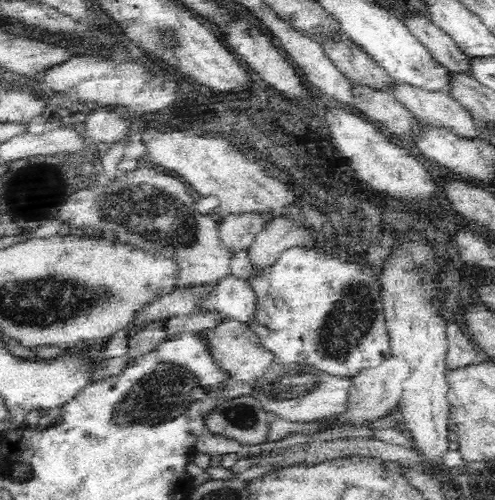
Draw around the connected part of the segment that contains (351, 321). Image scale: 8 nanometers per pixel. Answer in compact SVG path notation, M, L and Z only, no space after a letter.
M312 244L308 248L294 247L285 250L277 256L276 260L262 269L250 272L244 281L250 287L254 299L256 299L256 306L254 312L250 314L250 318L244 322L244 325L256 335L258 343L265 348L265 350L273 355L272 365L275 367L284 367L289 364L302 364L302 366L312 366L313 370L318 370L318 373L330 376L331 378L340 378L341 380L350 379L359 376L360 372L376 368L380 362L391 358L390 344L388 338L388 331L384 324L382 299L380 298L380 281L374 279L369 270L361 270L358 263L345 260L346 257L340 256L336 250L329 253L320 245Z

